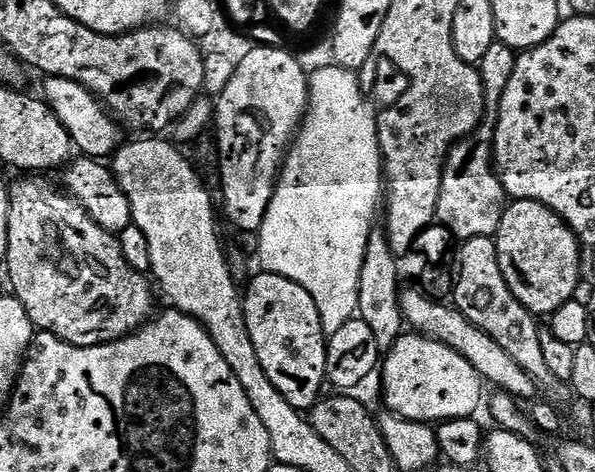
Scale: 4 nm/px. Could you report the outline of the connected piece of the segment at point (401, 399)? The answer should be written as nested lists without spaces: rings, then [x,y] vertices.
[[[404,333],[398,338],[396,345],[392,345],[392,349],[385,352],[380,363],[381,375],[382,395],[386,398],[385,410],[395,411],[400,417],[412,421],[437,425],[444,419],[469,419],[475,414],[474,410],[484,403],[484,381],[476,373],[476,369],[472,369],[472,365],[468,365],[468,361],[464,361],[460,353],[448,349],[448,345],[417,333]]]

